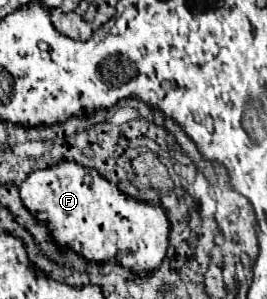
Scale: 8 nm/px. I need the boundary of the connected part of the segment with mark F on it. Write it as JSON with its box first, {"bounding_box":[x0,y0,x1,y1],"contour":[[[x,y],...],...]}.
{"bounding_box":[19,161,169,279],"contour":[[[61,161],[55,167],[31,173],[21,183],[19,193],[29,213],[47,227],[51,241],[63,249],[75,251],[85,261],[115,263],[139,279],[153,275],[161,267],[169,235],[165,211],[157,205],[123,195],[97,171]]]}

